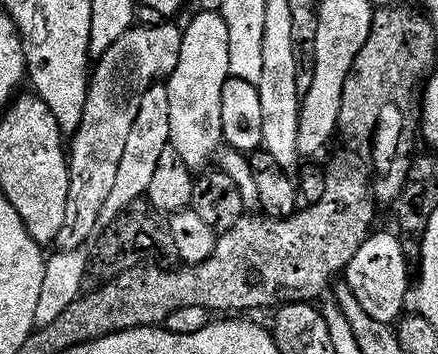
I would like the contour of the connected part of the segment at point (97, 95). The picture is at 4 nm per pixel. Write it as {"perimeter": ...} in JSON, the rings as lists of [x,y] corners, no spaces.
{"perimeter":[[[161,21],[158,27],[141,27],[134,25],[107,53],[103,53],[96,60],[89,77],[89,92],[87,105],[83,113],[83,121],[79,125],[76,135],[71,139],[71,154],[69,160],[69,188],[67,189],[67,214],[63,220],[63,229],[59,229],[56,246],[62,251],[77,250],[86,246],[94,238],[98,230],[97,222],[111,189],[114,188],[115,177],[118,176],[119,161],[122,160],[126,149],[127,137],[130,136],[131,125],[139,113],[140,99],[153,84],[158,81],[168,80],[175,73],[179,65],[181,52],[181,37],[183,34],[180,26],[176,27],[173,21]]]}

